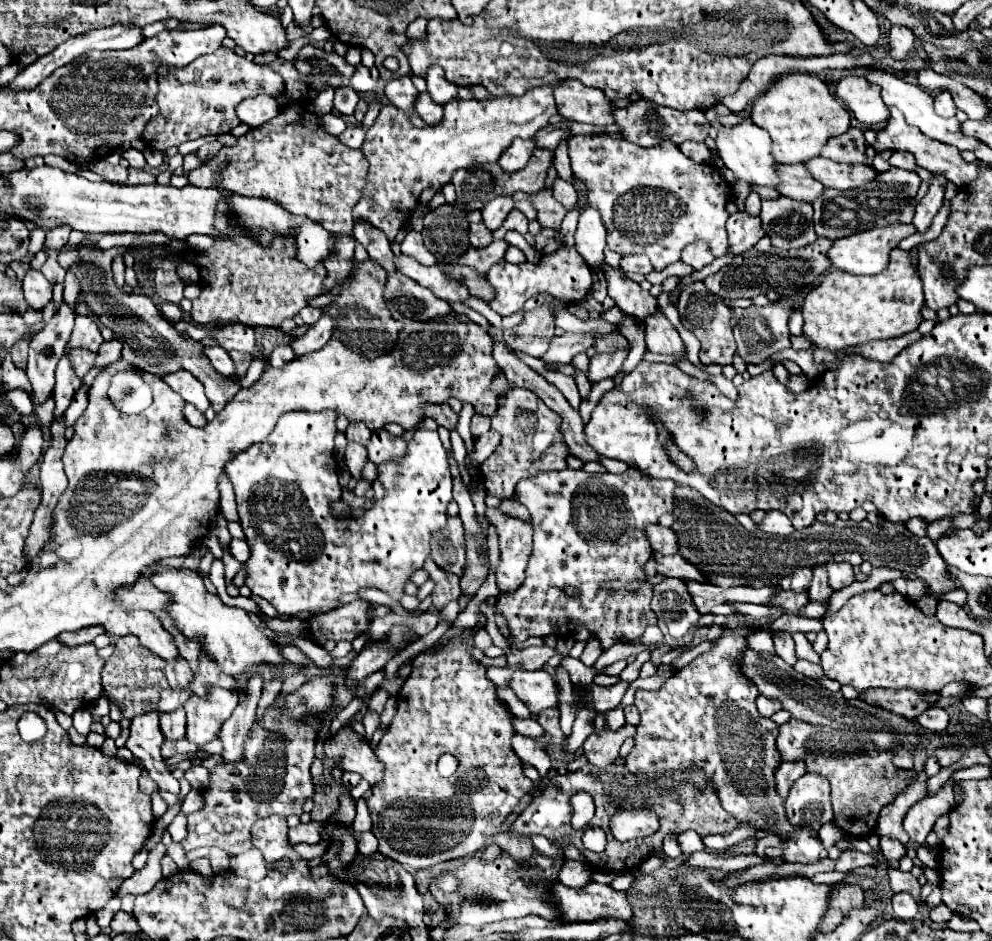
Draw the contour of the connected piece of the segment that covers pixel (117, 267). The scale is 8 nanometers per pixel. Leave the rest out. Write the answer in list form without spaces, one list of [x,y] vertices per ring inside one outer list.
[[[117,254],[113,258],[113,280],[117,286],[125,286],[125,278],[123,278],[123,272],[125,272],[125,264],[123,264],[123,254]]]

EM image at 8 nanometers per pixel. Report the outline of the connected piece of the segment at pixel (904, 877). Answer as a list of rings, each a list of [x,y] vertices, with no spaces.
[[[889,868],[889,880],[891,880],[891,888],[893,892],[911,892],[913,896],[917,896],[919,900],[919,890],[921,890],[921,884],[917,882],[917,878],[911,874],[911,872],[901,872],[901,870],[893,870]]]

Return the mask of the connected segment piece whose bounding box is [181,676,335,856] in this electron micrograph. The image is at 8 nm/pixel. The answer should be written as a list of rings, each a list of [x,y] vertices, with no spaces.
[[[329,676],[309,678],[295,692],[275,698],[265,716],[253,722],[249,740],[243,746],[243,758],[239,762],[221,762],[209,770],[211,782],[201,792],[205,804],[187,816],[187,838],[181,840],[185,852],[217,846],[229,856],[243,854],[251,848],[251,826],[255,820],[271,814],[303,814],[303,802],[313,796],[315,788],[309,766],[319,738],[309,720],[327,718],[333,700],[335,684]]]

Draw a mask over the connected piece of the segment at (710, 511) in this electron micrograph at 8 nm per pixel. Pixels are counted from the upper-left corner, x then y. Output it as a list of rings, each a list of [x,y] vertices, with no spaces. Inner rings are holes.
[[[689,486],[675,488],[675,524],[671,530],[677,536],[679,554],[703,572],[709,584],[721,588],[735,588],[747,578],[761,578],[775,584],[779,578],[791,574],[799,566],[813,568],[815,564],[827,564],[837,552],[859,552],[873,568],[895,568],[907,574],[907,578],[927,578],[927,586],[935,594],[943,594],[955,588],[955,582],[947,574],[947,564],[939,556],[937,546],[925,536],[913,536],[903,524],[891,524],[883,520],[871,526],[869,520],[837,520],[835,524],[813,522],[803,530],[795,530],[789,536],[765,534],[759,530],[745,530],[733,514],[719,506],[713,506],[697,490]]]

